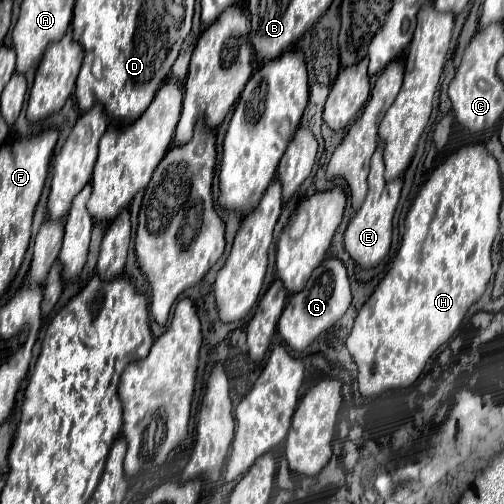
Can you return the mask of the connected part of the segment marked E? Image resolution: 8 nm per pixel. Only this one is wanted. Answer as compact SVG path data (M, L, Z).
M379 142L373 158L371 158L371 172L369 172L369 194L363 206L357 210L353 220L345 230L345 250L361 268L375 268L391 248L391 224L393 214L399 202L399 194L403 188L403 178L395 178L393 182L383 182L383 144Z

